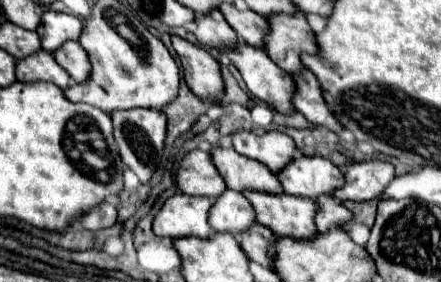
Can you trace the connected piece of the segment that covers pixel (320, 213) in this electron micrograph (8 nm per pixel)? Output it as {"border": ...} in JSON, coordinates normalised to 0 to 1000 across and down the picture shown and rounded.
{"border":[[[726,695],[717,709],[717,809],[721,823],[739,823],[748,801],[771,801],[780,794],[785,780],[798,773],[798,752],[785,745],[762,702],[753,695]]]}

